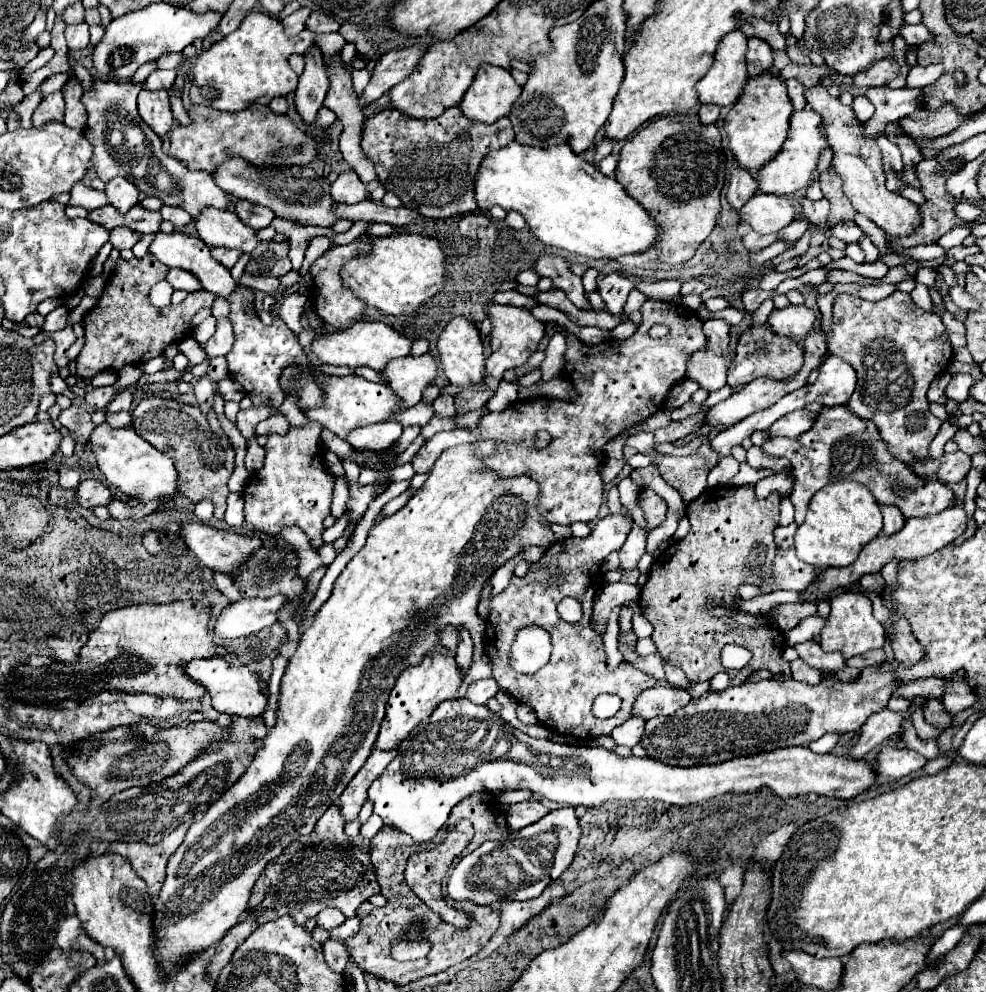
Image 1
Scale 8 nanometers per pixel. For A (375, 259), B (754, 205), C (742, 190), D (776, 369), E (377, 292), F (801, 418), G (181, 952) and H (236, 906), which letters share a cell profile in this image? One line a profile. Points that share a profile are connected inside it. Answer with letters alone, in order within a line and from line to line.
A E
B
C
D
F
G H

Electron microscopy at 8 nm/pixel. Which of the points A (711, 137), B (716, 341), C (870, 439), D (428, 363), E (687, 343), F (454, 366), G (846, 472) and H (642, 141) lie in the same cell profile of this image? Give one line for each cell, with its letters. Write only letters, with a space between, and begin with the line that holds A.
A H
B
C G
D
E
F

